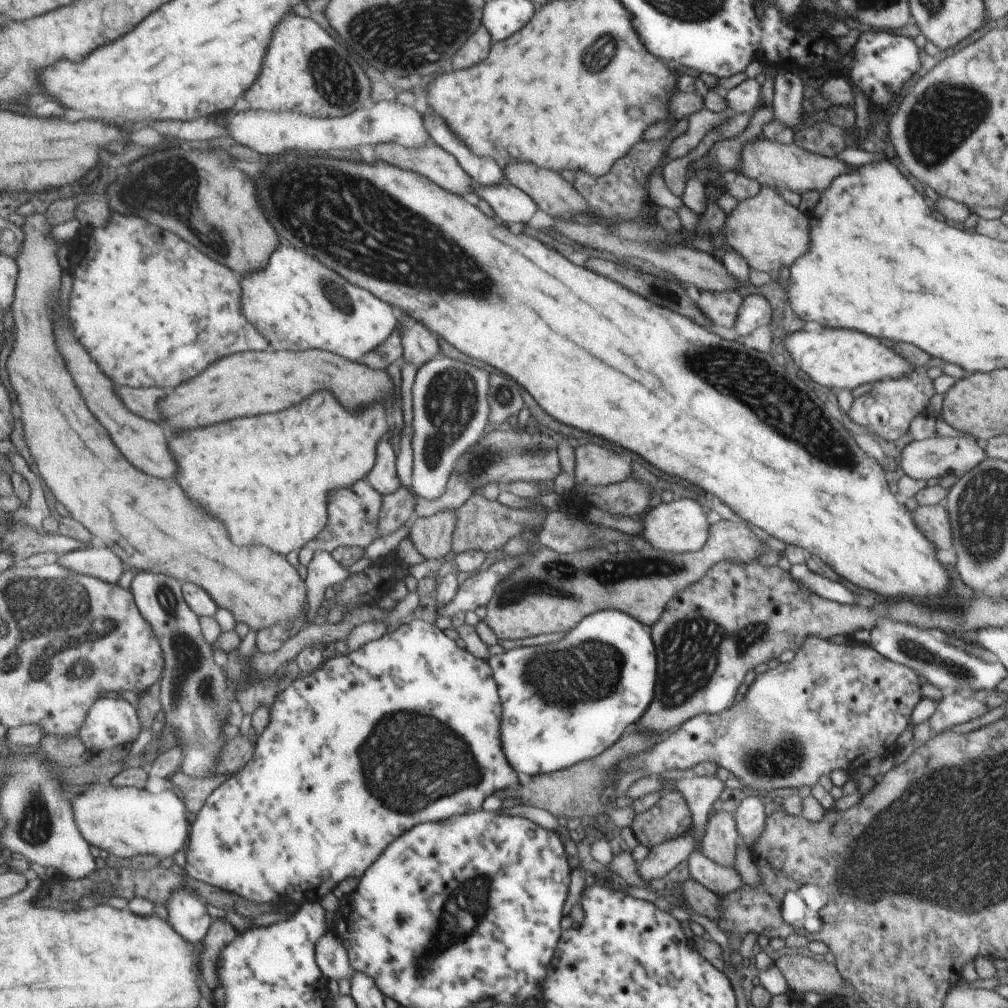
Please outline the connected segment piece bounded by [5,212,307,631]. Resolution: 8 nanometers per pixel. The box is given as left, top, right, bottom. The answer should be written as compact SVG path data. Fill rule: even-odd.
M37 212L26 217L25 224L23 225L25 242L22 250L17 256L20 275L18 276L18 283L16 284L16 299L14 300L12 311L15 322L14 336L8 350L5 352L5 356L7 356L7 372L9 372L9 378L11 378L11 382L13 382L13 388L11 388L11 390L15 392L15 396L21 408L20 421L22 423L24 439L35 462L35 466L38 469L40 478L43 479L43 482L45 482L55 500L63 504L67 509L70 516L76 521L81 522L83 526L87 526L87 528L91 530L91 534L93 534L95 540L101 545L108 546L111 550L114 550L127 567L138 568L138 570L145 570L145 572L156 571L157 573L173 576L173 578L176 578L182 583L192 582L197 586L201 586L201 588L205 588L215 599L215 602L220 608L231 610L237 622L247 624L249 629L252 630L260 631L264 628L273 628L277 626L277 624L285 625L288 620L295 622L297 617L302 613L303 604L307 602L307 594L305 594L307 588L305 588L305 582L303 582L304 578L299 576L296 566L293 566L285 556L273 552L273 550L267 548L267 546L237 546L233 540L231 540L231 534L229 534L225 522L221 522L219 518L215 518L207 508L195 504L195 502L187 496L187 492L181 488L179 482L175 479L161 480L161 478L149 476L149 474L145 474L143 470L139 470L137 466L133 466L133 464L127 460L127 456L117 448L117 444L113 442L113 438L111 438L111 434L107 432L107 428L97 420L97 416L95 416L95 414L91 412L91 408L87 406L87 402L85 402L81 390L79 390L77 384L75 384L73 374L71 374L69 368L67 368L67 362L65 362L65 358L63 358L63 354L61 354L61 350L59 350L59 346L57 346L57 336L53 336L52 331L51 322L53 322L53 320L51 320L51 316L55 314L57 304L53 304L53 296L51 296L51 294L64 289L64 283L66 283L61 278L61 276L66 274L66 270L61 268L61 262L59 262L59 254L57 254L57 252L59 252L59 244L57 244L57 240L53 238L53 227L54 226L51 226L51 224L47 222L47 218L42 215L42 212Z

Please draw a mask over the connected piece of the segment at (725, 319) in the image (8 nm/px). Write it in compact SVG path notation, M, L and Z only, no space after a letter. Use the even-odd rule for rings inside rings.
M700 291L695 304L713 328L731 328L741 301L742 297L735 291Z

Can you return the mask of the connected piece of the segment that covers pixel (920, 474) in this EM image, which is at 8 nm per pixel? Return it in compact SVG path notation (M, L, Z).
M969 435L913 439L909 444L904 445L900 458L900 474L925 481L947 476L947 474L952 475L955 479L961 478L965 476L965 472L969 472L971 468L975 468L977 464L986 459L982 443Z

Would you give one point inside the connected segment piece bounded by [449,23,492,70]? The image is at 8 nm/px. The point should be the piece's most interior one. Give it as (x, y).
(475, 49)

